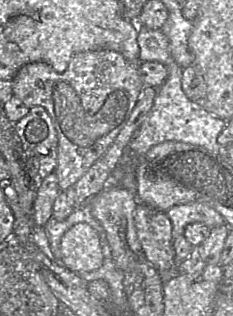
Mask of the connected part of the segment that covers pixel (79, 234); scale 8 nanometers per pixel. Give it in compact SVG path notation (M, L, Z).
M77 223L69 228L60 242L59 262L75 273L99 269L104 256L96 230L86 223Z

